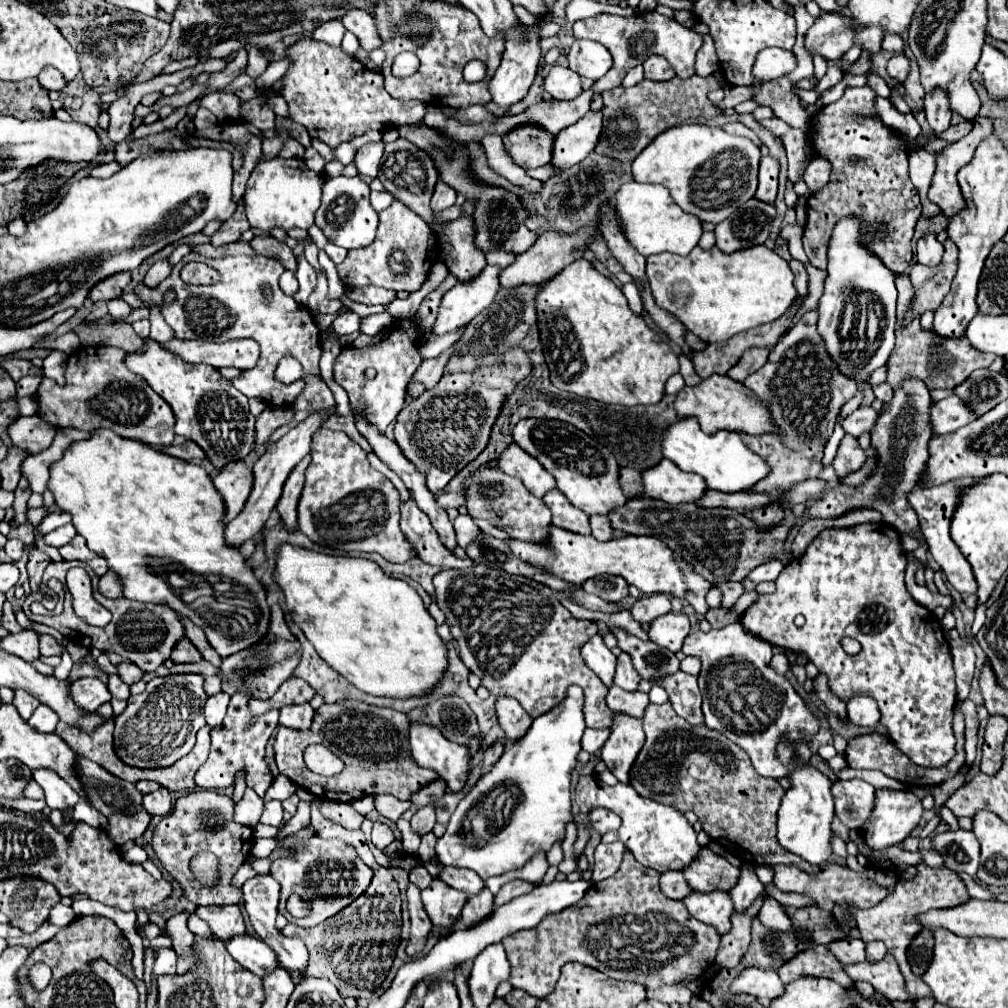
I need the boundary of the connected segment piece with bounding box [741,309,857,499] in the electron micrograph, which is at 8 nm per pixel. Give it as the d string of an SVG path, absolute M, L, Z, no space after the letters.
M817 309L803 313L795 327L773 347L765 367L751 373L743 381L745 387L753 389L757 397L771 407L775 423L787 423L787 431L779 431L781 435L763 435L757 439L741 435L743 441L773 467L773 475L757 483L753 489L755 493L771 495L773 499L791 489L793 483L817 477L821 473L823 447L833 433L837 415L841 407L857 393L857 381L843 375L827 353L823 337L817 333L817 317Z

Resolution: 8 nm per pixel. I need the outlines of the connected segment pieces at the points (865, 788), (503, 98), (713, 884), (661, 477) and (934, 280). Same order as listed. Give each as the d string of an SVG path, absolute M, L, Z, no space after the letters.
M837 781L831 787L835 799L835 813L849 829L861 829L875 807L875 789L861 781Z
M541 21L537 23L535 29L525 27L525 31L533 35L533 43L529 43L529 47L517 47L517 43L505 43L501 65L495 71L493 79L489 81L489 93L497 107L507 109L523 101L525 95L529 93L541 57L539 29Z
M707 847L701 849L701 859L683 871L689 879L689 885L695 891L711 893L711 891L731 891L739 881L739 867L733 867L723 857L713 855Z
M663 459L657 467L643 471L643 485L645 495L661 499L669 505L695 503L707 491L707 483L701 479L701 475L681 471L669 459Z
M949 239L943 245L945 245L945 255L941 265L933 269L915 265L911 269L909 277L911 285L915 287L915 297L901 321L901 327L909 325L913 319L919 319L925 311L935 311L949 293L951 281L957 273L957 247L953 247L953 241Z

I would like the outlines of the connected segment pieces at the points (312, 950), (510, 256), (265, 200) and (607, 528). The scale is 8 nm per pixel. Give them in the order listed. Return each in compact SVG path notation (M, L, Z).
M319 799L311 805L311 825L316 829L317 836L321 839L340 838L349 840L357 851L359 857L375 871L375 877L372 878L369 889L353 903L353 905L371 905L371 909L367 907L367 913L361 915L361 923L355 927L337 927L337 921L343 917L341 913L333 919L327 921L335 921L333 927L329 927L327 923L321 923L317 927L311 929L303 929L299 925L289 923L283 933L293 935L293 937L301 937L305 941L305 945L309 947L309 967L307 973L313 977L323 977L329 979L341 993L341 997L373 997L373 993L381 987L383 979L387 977L393 959L395 959L395 951L399 945L399 935L401 935L401 893L397 887L397 881L393 879L393 875L389 873L387 867L377 865L377 862L371 853L364 833L361 830L347 831L340 824L336 824L323 817L318 812L322 800Z
M489 251L487 253L487 263L497 263L499 267L507 267L515 261L515 253L505 253L505 251Z
M273 157L269 161L259 163L249 181L243 197L245 213L253 229L271 231L273 227L281 227L285 231L299 227L307 231L313 225L315 211L321 205L321 187L323 175L311 171L303 159L283 159Z
M593 515L591 517L591 529L593 529L593 537L599 541L611 541L613 539L613 529L607 517L601 515Z

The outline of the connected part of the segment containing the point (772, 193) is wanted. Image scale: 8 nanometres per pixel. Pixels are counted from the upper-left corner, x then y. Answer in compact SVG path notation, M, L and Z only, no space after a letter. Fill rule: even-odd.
M765 155L761 157L759 167L759 187L755 193L755 199L773 205L777 197L777 177L779 177L779 159Z

